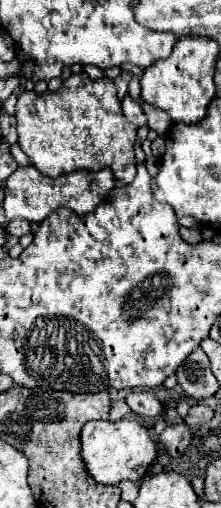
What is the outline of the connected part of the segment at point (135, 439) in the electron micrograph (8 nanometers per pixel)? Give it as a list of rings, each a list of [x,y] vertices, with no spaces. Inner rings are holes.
[[[87,421],[79,435],[81,459],[87,473],[103,485],[117,485],[119,481],[139,481],[147,467],[157,457],[157,443],[145,427],[137,421]]]

